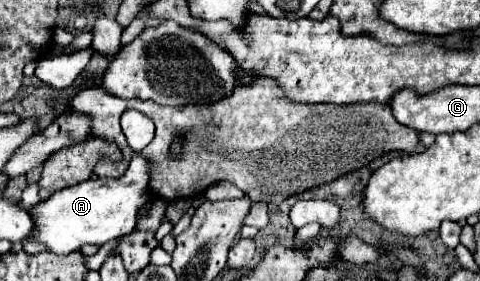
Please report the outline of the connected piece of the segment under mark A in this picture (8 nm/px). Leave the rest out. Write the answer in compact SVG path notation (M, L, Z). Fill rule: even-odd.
M134 154L126 172L118 178L86 180L56 192L46 202L40 202L30 210L36 232L30 240L44 242L54 254L70 254L84 244L106 244L108 240L130 234L136 228L138 212L152 200L150 192L150 160Z

